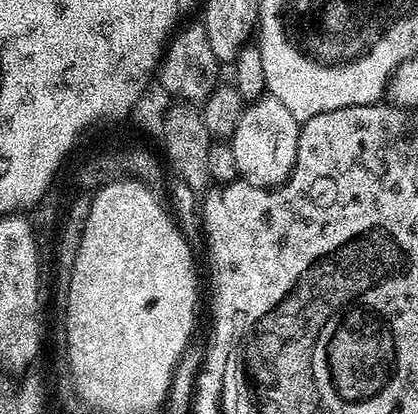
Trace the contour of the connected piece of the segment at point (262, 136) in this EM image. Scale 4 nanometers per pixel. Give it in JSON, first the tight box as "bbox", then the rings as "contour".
{"bbox":[231,93,300,187],"contour":[[[266,93],[260,99],[252,100],[239,117],[231,140],[238,176],[257,187],[278,187],[293,172],[300,132],[298,119],[291,117],[291,112],[275,101],[273,95]]]}

